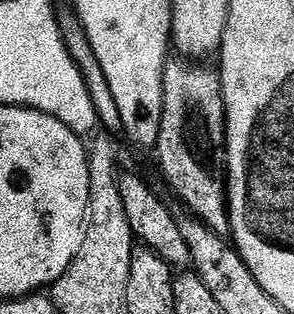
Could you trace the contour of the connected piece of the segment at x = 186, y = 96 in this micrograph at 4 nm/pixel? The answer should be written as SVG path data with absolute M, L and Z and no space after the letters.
M171 58L167 65L163 67L163 113L161 114L161 130L159 131L159 168L163 171L163 176L167 179L167 184L179 195L179 200L184 204L186 211L190 215L200 219L220 234L227 234L231 231L231 215L227 212L227 186L225 183L225 153L227 150L227 111L223 101L223 81L214 67L206 68L206 63L196 62L191 58Z

